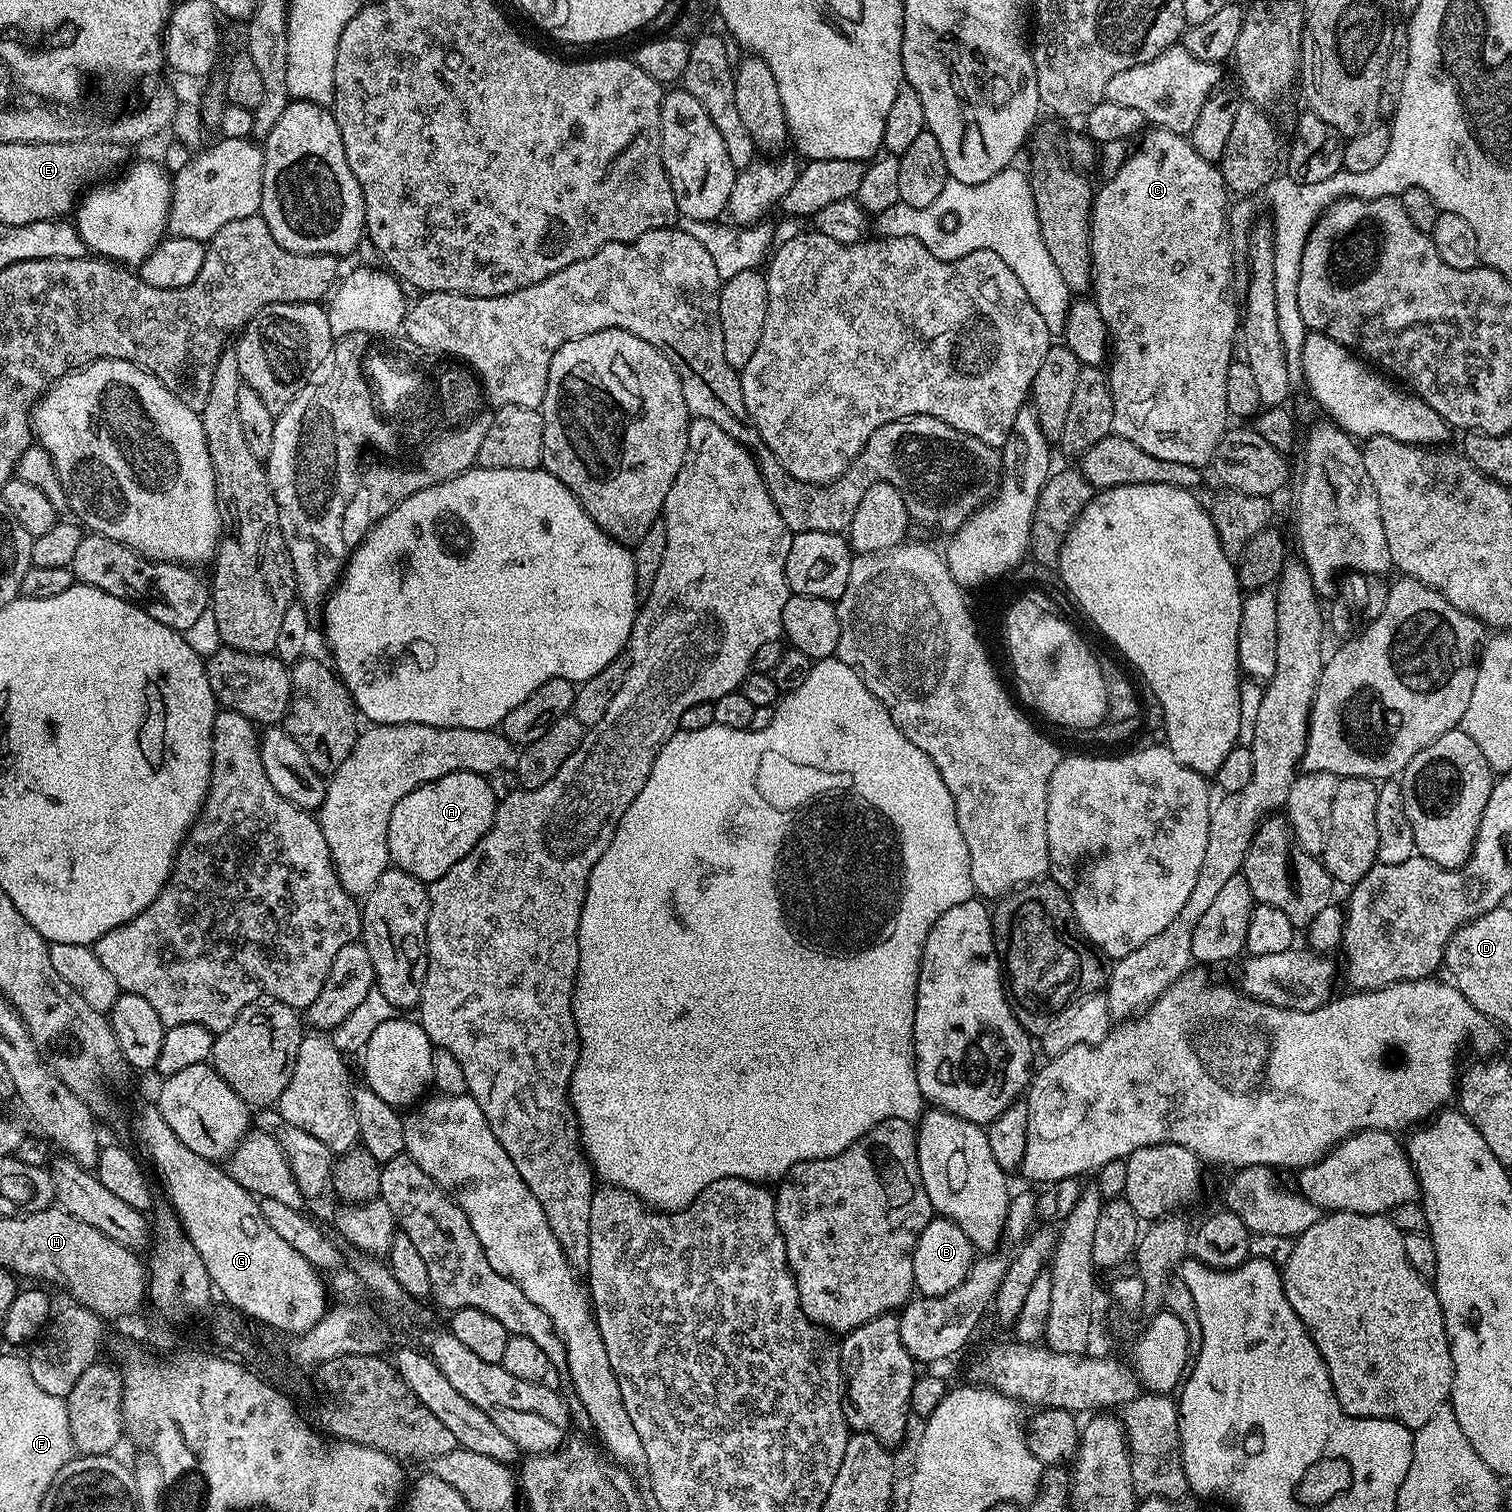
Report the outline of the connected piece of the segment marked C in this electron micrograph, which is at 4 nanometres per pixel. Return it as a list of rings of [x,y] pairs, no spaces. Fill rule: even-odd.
[[[1153,127],[1139,137],[1140,145],[1128,153],[1125,164],[1115,174],[1103,181],[1104,185],[1092,198],[1092,215],[1088,222],[1092,252],[1092,284],[1096,309],[1102,314],[1104,325],[1110,337],[1110,365],[1106,375],[1110,394],[1114,402],[1115,435],[1142,446],[1146,454],[1162,458],[1166,462],[1182,462],[1195,468],[1207,465],[1220,445],[1220,439],[1230,428],[1230,417],[1226,406],[1226,370],[1232,364],[1234,353],[1232,343],[1238,340],[1238,304],[1232,301],[1232,236],[1230,231],[1230,193],[1224,184],[1219,167],[1213,161],[1202,158],[1194,150],[1187,135],[1171,132],[1165,128]]]

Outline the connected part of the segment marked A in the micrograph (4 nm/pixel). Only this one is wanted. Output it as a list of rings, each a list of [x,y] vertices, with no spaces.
[[[455,772],[410,790],[410,794],[406,794],[406,798],[402,798],[402,802],[398,802],[398,806],[394,806],[394,811],[390,814],[389,861],[406,874],[425,882],[442,878],[442,874],[446,874],[446,870],[450,870],[454,862],[466,858],[466,854],[474,850],[474,846],[496,820],[498,795],[492,789],[492,782],[489,777],[479,776],[476,772]]]

